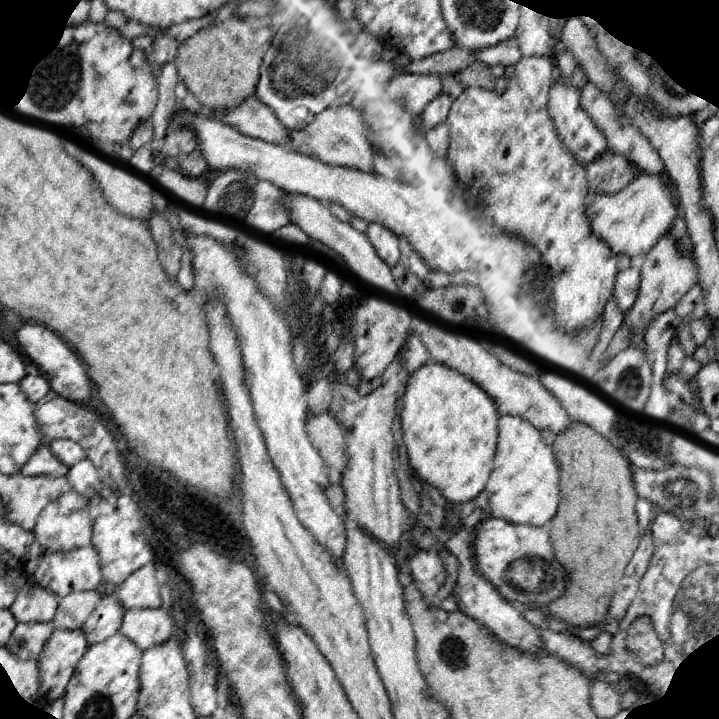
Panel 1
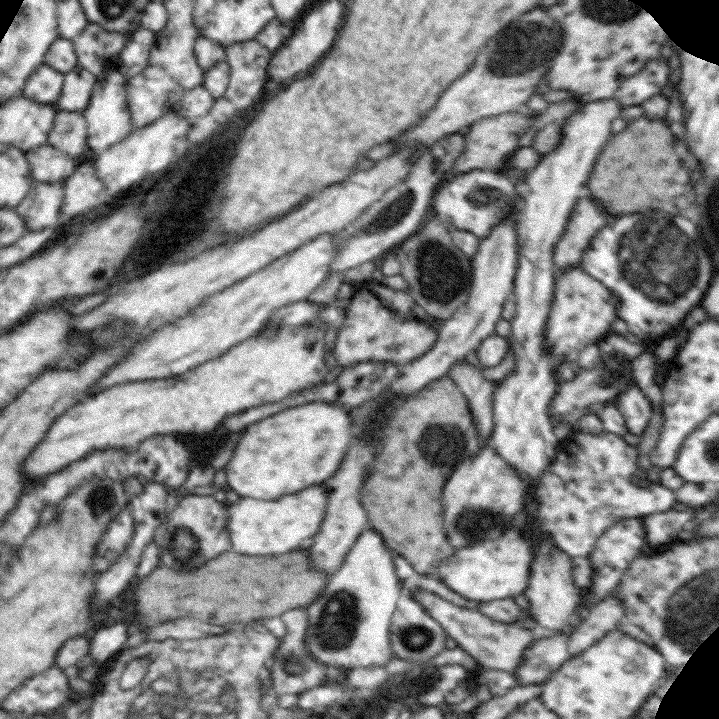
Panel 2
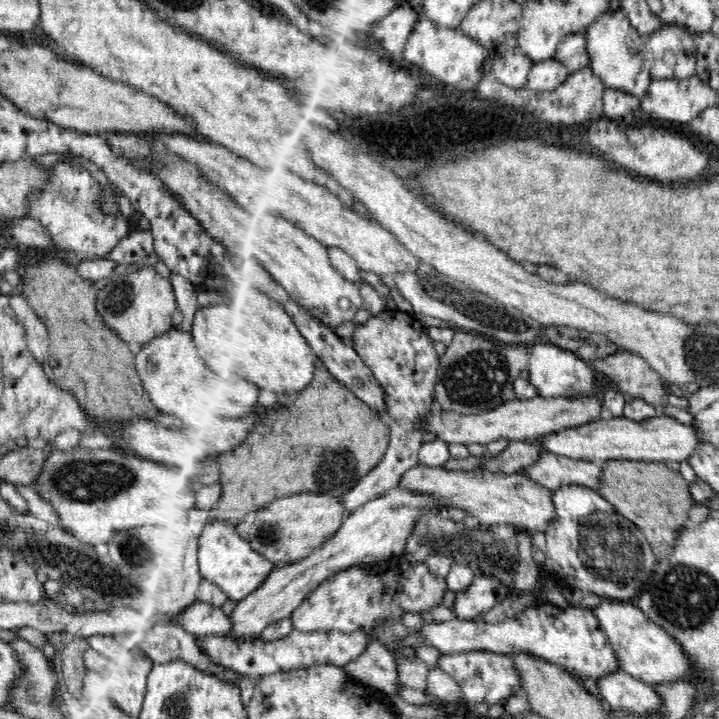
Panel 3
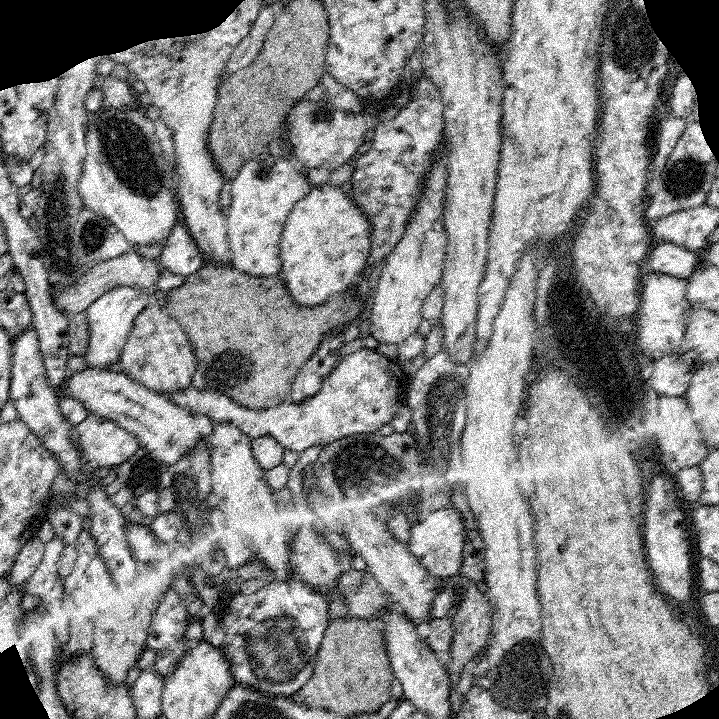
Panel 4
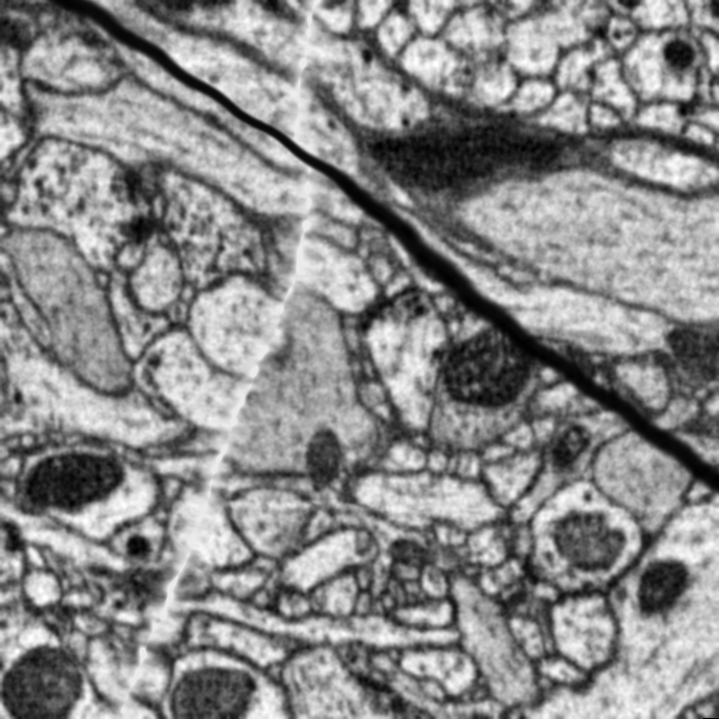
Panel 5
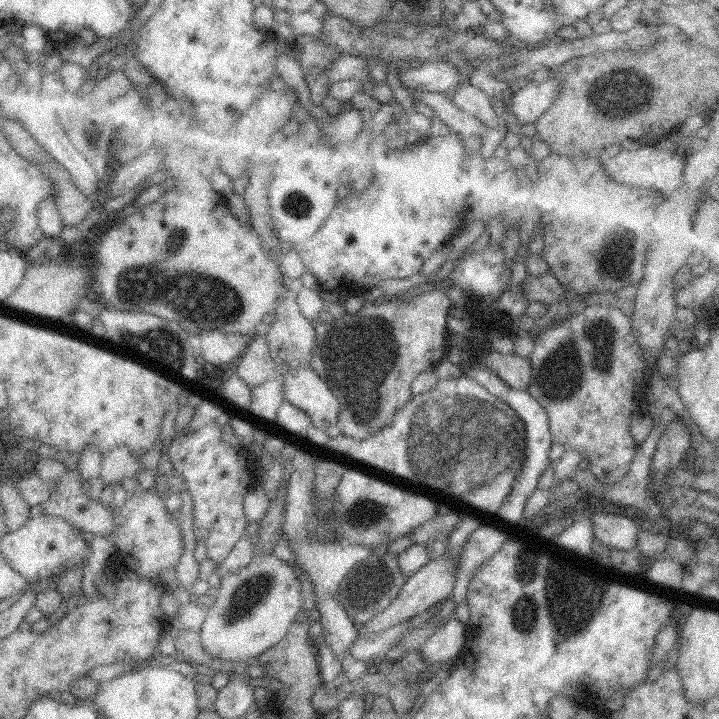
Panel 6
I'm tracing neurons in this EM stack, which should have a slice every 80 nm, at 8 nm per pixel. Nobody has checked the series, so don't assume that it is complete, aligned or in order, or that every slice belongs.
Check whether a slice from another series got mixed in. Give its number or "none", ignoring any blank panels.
6

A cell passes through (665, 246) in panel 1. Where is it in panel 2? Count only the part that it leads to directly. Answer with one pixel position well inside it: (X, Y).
(502, 646)

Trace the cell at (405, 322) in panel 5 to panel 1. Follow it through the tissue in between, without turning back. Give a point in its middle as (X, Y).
(379, 321)

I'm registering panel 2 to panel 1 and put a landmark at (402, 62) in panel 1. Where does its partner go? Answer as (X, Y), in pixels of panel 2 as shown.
(658, 381)

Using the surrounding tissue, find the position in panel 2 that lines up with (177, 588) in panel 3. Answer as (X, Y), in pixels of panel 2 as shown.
(478, 635)

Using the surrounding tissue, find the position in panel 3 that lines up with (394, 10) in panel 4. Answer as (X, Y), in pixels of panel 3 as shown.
(63, 186)

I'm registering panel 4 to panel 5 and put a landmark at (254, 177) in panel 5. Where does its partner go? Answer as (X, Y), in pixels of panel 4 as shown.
(473, 188)

